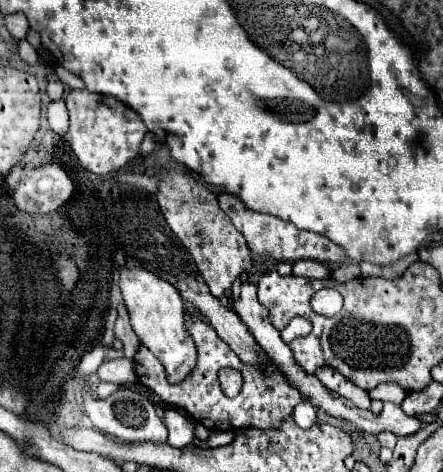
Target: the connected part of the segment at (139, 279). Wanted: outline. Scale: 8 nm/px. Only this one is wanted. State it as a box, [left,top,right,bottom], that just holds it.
[121,268,197,384]

